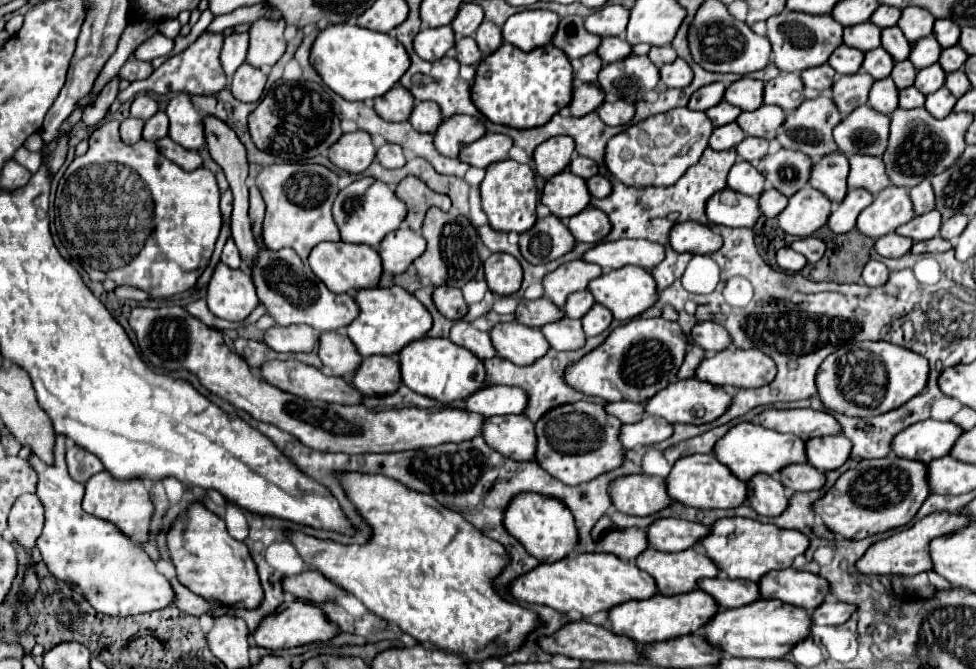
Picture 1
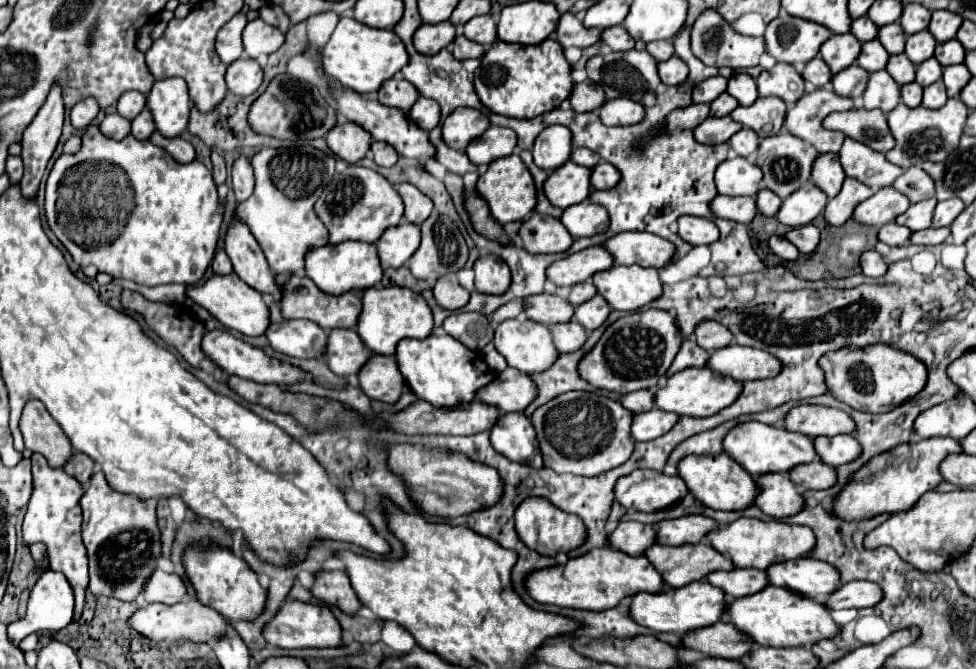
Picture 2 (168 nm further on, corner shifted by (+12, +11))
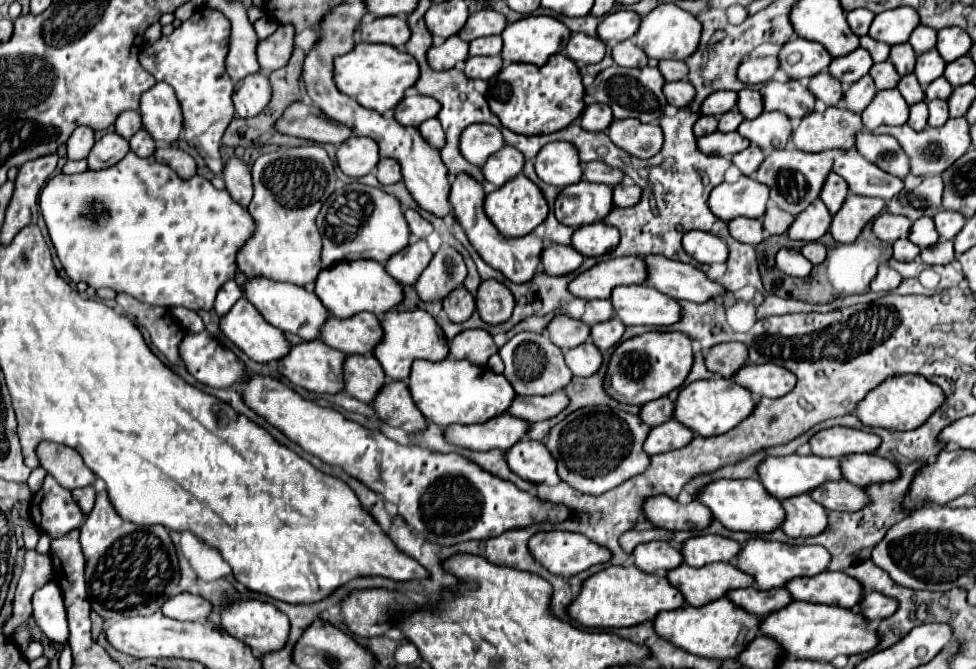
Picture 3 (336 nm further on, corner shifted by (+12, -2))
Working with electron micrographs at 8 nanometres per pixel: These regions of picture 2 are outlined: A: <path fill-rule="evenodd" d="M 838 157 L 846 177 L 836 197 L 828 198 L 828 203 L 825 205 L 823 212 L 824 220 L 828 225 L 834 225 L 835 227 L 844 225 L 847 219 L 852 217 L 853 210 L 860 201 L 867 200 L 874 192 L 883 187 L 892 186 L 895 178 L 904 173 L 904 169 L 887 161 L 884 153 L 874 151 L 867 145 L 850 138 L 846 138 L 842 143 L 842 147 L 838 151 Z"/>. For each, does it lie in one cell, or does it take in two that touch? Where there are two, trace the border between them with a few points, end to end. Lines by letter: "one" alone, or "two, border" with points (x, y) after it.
A: two, border (846, 176), (859, 180), (874, 191)

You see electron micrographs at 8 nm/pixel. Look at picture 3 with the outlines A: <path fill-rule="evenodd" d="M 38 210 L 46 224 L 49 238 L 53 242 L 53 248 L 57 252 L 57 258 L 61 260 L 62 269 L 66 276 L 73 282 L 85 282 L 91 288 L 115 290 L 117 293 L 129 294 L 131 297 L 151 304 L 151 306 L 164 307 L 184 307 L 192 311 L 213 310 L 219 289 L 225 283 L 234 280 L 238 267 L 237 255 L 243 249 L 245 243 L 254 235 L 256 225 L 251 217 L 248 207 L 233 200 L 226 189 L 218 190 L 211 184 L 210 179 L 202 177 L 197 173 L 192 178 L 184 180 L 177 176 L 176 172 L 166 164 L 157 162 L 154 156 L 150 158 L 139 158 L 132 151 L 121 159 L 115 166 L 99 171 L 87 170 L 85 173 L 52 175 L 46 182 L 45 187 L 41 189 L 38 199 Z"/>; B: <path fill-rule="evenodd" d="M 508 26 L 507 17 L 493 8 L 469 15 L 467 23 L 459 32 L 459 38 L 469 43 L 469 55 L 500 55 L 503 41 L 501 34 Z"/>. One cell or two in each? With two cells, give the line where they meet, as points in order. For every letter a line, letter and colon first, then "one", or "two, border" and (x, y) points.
A: one
B: two, border (500, 35), (484, 35), (467, 42)

